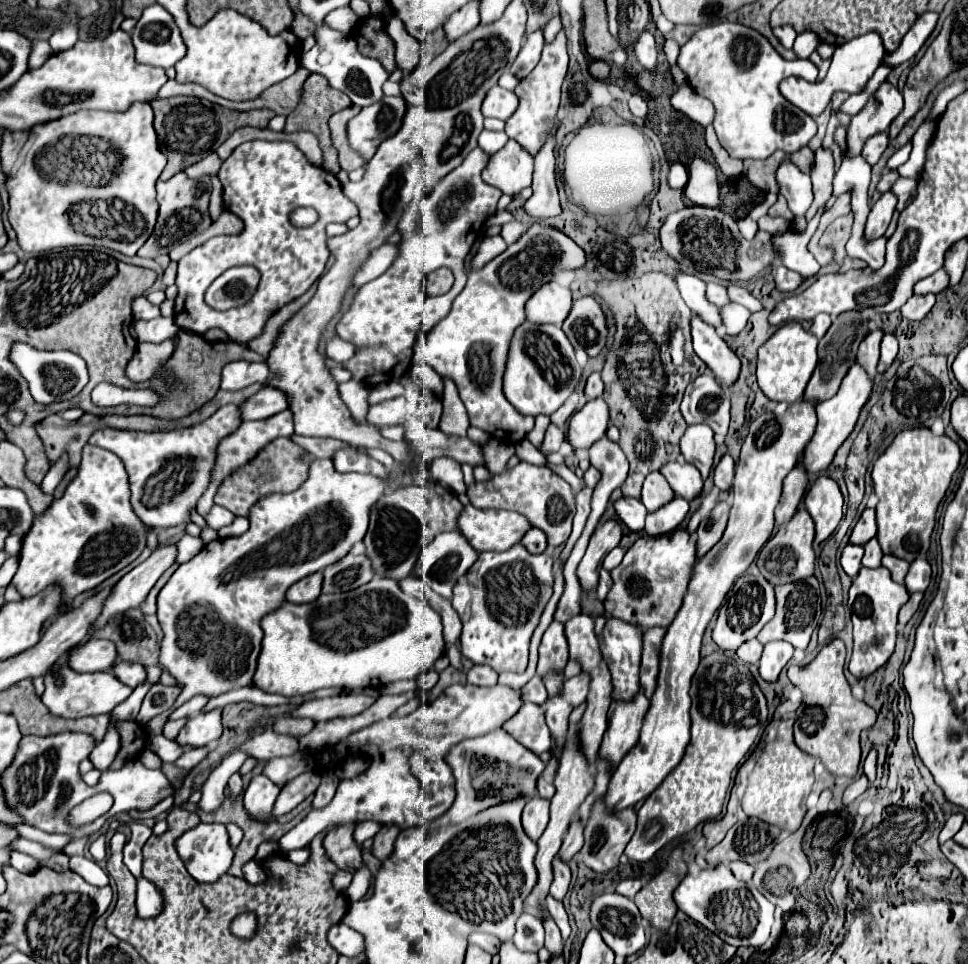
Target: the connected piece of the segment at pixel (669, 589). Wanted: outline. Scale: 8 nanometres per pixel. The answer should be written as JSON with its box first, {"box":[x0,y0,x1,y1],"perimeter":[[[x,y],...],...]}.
{"box":[605,529,697,629],"perimeter":[[[675,529],[659,537],[637,539],[623,561],[611,571],[613,587],[605,599],[605,613],[609,617],[627,621],[641,629],[667,627],[679,611],[687,581],[697,563],[697,547],[687,529]]]}

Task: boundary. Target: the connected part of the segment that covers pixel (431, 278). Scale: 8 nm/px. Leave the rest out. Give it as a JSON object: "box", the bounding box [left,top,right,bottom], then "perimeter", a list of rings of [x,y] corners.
{"box":[423,269,453,295],"perimeter":[[[437,269],[433,273],[429,273],[423,281],[423,289],[429,295],[441,295],[447,293],[453,285],[453,273],[449,269]]]}

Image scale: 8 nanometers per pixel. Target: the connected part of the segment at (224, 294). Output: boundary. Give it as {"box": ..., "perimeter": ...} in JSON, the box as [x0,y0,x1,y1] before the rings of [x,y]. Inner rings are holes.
{"box":[209,267,259,311],"perimeter":[[[231,267],[209,285],[211,307],[227,311],[249,303],[259,285],[259,271],[253,267]]]}

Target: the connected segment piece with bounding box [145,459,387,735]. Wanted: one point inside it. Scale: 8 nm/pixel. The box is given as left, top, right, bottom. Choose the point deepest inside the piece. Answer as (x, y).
(209, 611)

